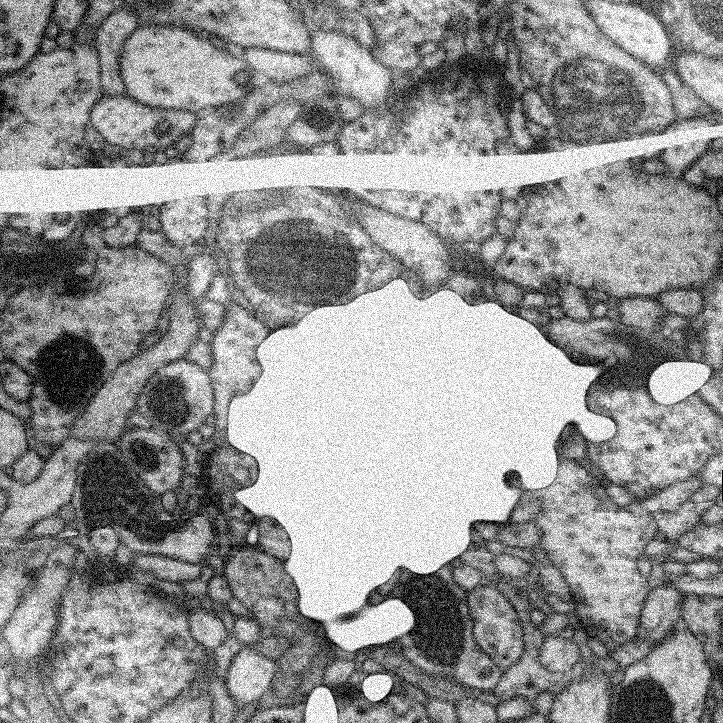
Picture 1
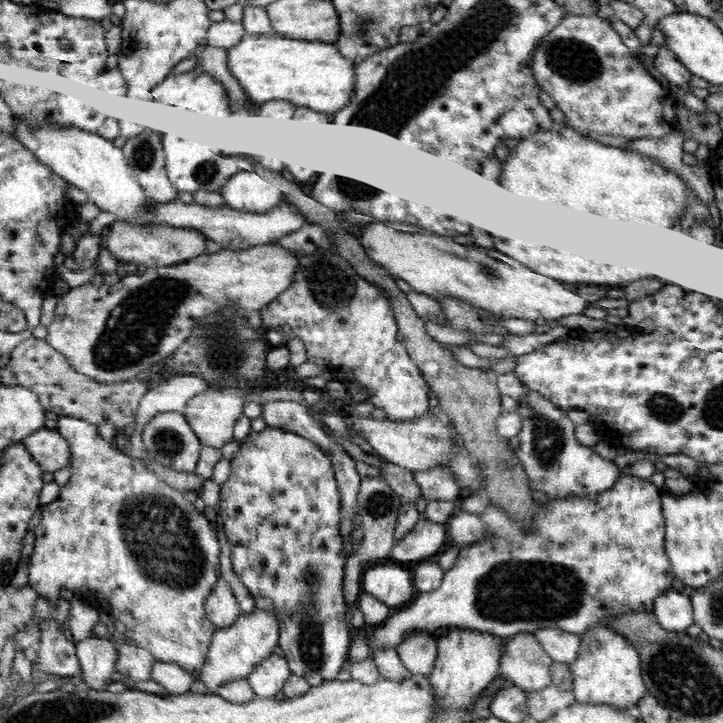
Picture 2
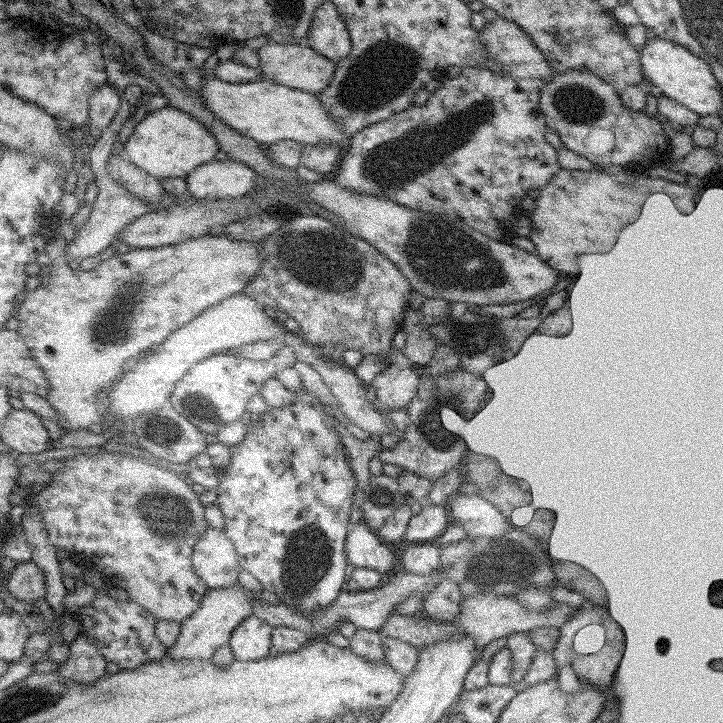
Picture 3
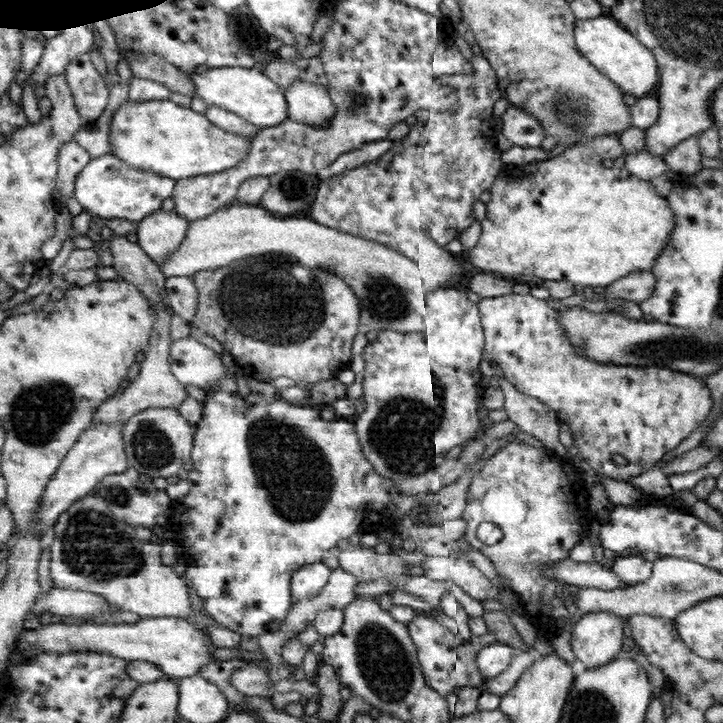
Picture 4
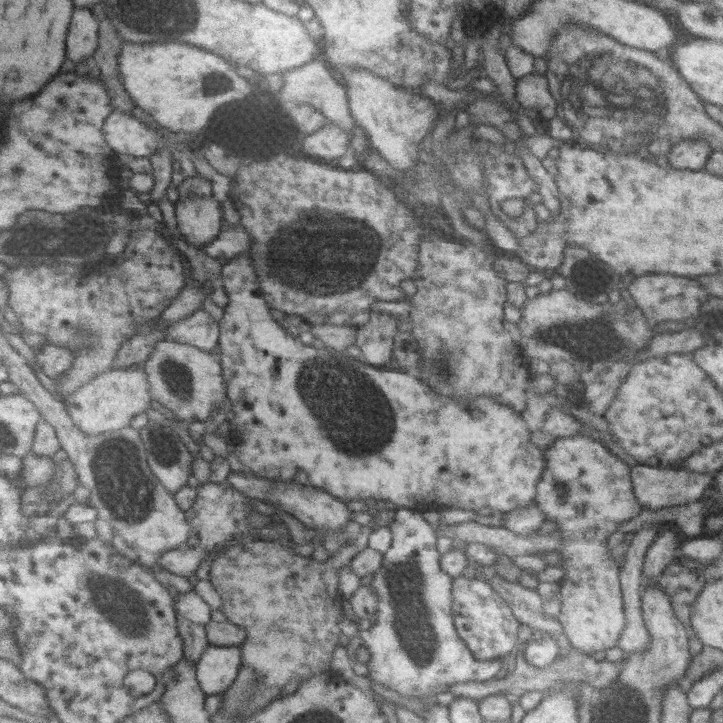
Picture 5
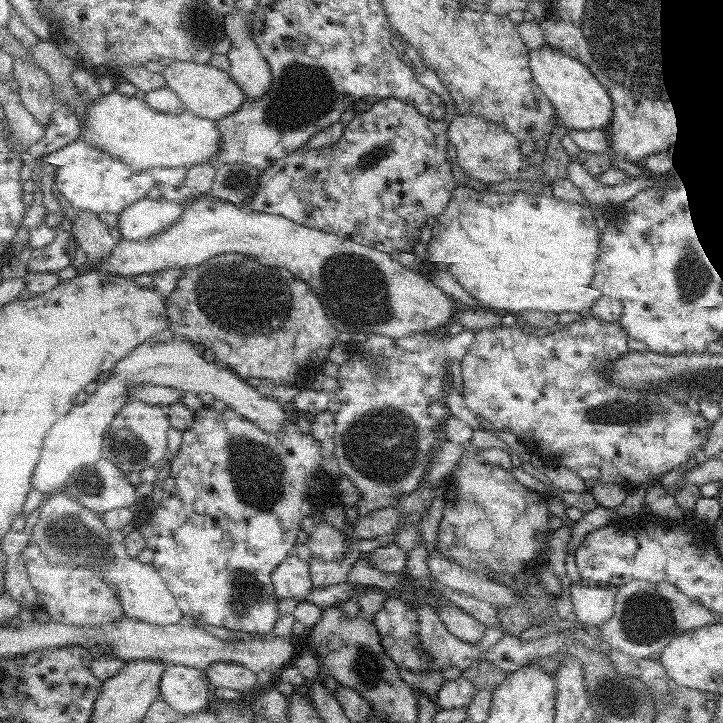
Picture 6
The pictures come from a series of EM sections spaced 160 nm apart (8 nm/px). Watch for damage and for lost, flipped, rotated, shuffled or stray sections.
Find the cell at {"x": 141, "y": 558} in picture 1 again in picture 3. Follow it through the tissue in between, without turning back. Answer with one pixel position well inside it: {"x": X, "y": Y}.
{"x": 28, "y": 583}

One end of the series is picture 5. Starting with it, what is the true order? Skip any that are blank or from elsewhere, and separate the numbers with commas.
5, 1, 4, 6, 3, 2

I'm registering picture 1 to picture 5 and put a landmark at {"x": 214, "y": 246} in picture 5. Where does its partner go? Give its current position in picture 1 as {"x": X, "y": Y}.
{"x": 198, "y": 259}

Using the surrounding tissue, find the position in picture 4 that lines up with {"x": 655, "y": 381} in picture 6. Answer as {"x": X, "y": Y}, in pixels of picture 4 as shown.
{"x": 681, "y": 352}

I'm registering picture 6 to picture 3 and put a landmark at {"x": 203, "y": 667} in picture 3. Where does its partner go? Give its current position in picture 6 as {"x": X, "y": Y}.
{"x": 142, "y": 712}

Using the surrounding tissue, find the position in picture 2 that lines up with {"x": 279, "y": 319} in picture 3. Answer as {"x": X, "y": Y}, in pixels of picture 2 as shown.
{"x": 280, "y": 336}

